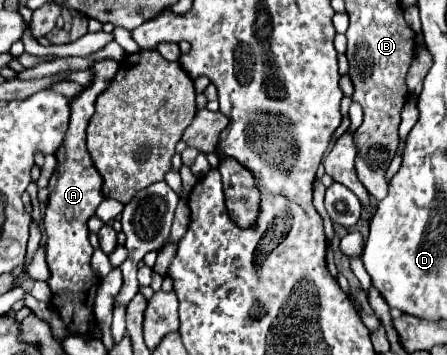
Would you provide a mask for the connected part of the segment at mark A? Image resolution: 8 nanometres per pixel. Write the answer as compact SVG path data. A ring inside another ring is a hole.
M98 61L92 65L94 79L92 85L86 87L80 95L76 95L70 101L70 127L66 131L66 139L62 147L56 151L58 167L50 177L48 189L50 199L46 205L44 215L44 229L48 235L46 241L46 263L50 269L50 279L46 281L52 291L52 307L56 309L58 317L66 325L66 337L68 335L90 335L96 327L96 321L92 317L92 305L96 297L96 289L100 279L94 275L90 267L92 259L92 245L88 241L88 225L86 221L96 213L98 205L102 203L102 177L96 173L96 167L92 165L92 159L88 157L86 149L86 127L94 113L94 101L96 97L108 87L112 77L116 75L118 63L116 61Z

